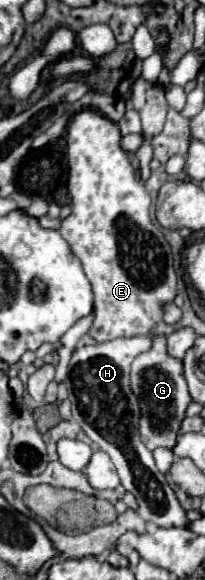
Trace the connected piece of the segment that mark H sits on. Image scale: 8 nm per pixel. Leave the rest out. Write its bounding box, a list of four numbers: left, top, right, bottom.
[66,337,188,527]

